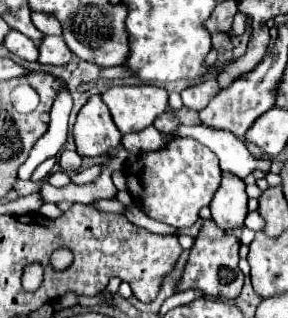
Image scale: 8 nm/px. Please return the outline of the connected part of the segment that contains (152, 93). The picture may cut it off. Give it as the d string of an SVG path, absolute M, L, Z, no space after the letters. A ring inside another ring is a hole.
M113 86L101 94L101 100L107 104L115 126L121 134L141 132L143 128L151 126L153 120L167 110L167 92L157 86Z

